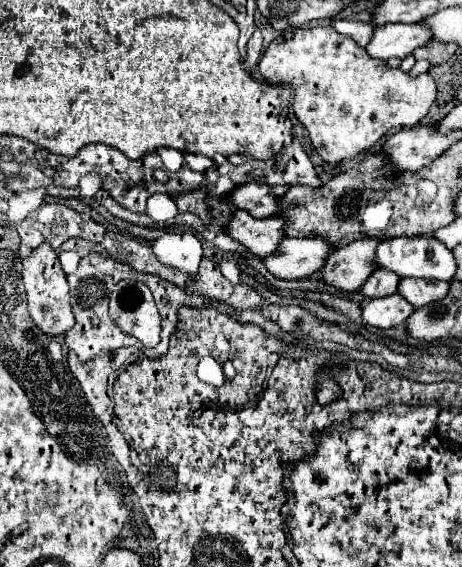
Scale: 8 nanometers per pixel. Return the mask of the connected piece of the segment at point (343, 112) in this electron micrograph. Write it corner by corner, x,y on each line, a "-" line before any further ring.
321,25
301,27
289,39
271,41
257,69
267,83
289,83
293,87
293,111
309,131
315,151
329,165
355,159
389,131
419,125
437,97
437,87
429,73
409,77
401,69
391,69
385,61
369,59
367,51
351,37

